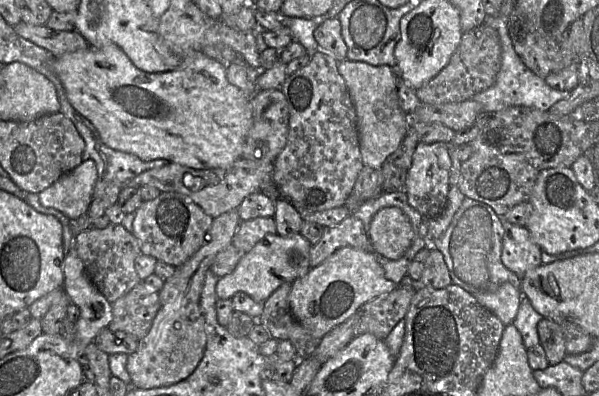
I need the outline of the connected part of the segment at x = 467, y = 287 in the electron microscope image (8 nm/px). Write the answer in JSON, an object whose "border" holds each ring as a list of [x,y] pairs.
{"border":[[[465,197],[444,234],[430,241],[430,245],[442,253],[452,284],[471,295],[495,291],[506,282],[520,289],[521,280],[501,261],[503,235],[502,217],[490,206]]]}

